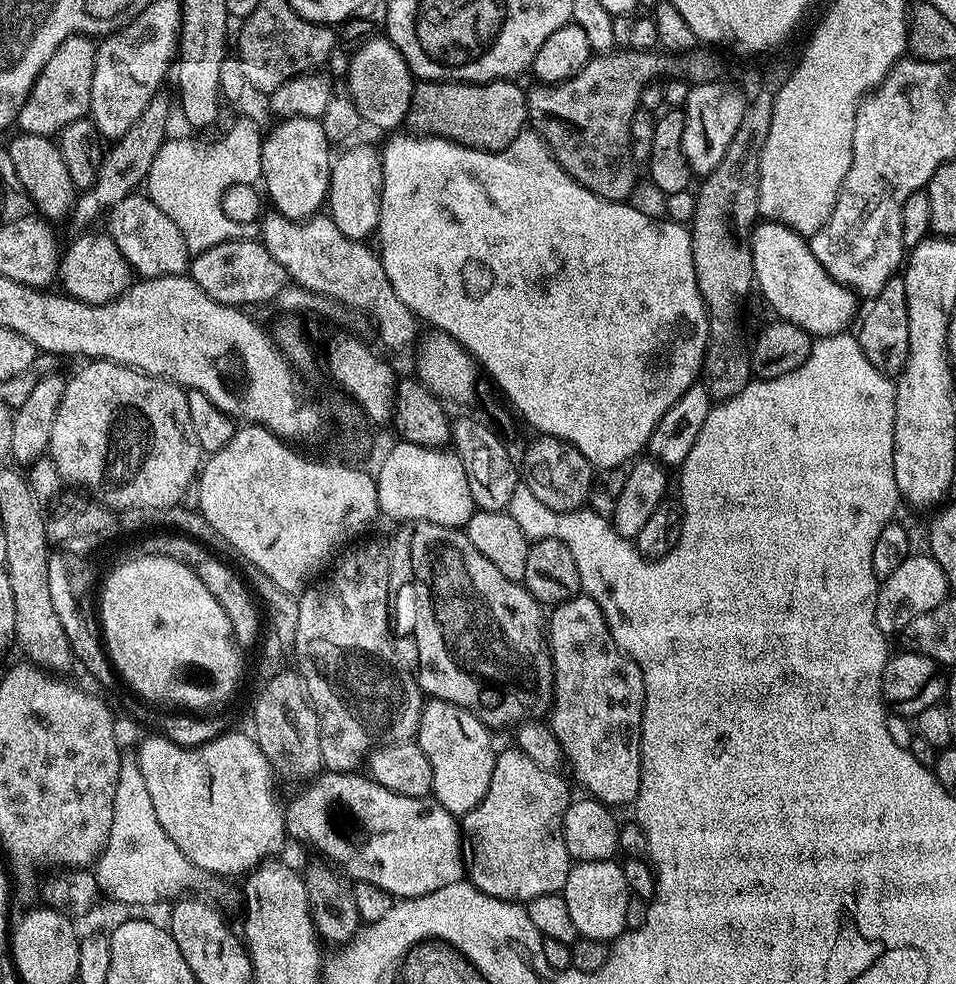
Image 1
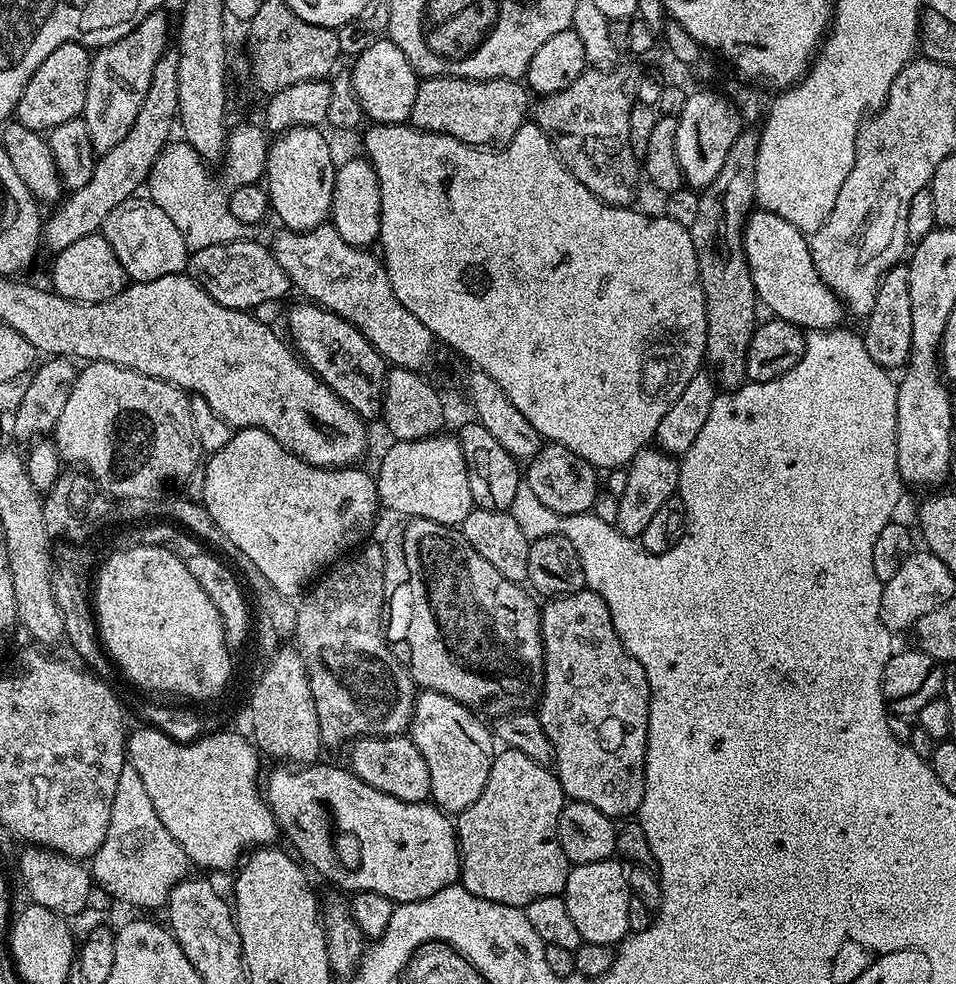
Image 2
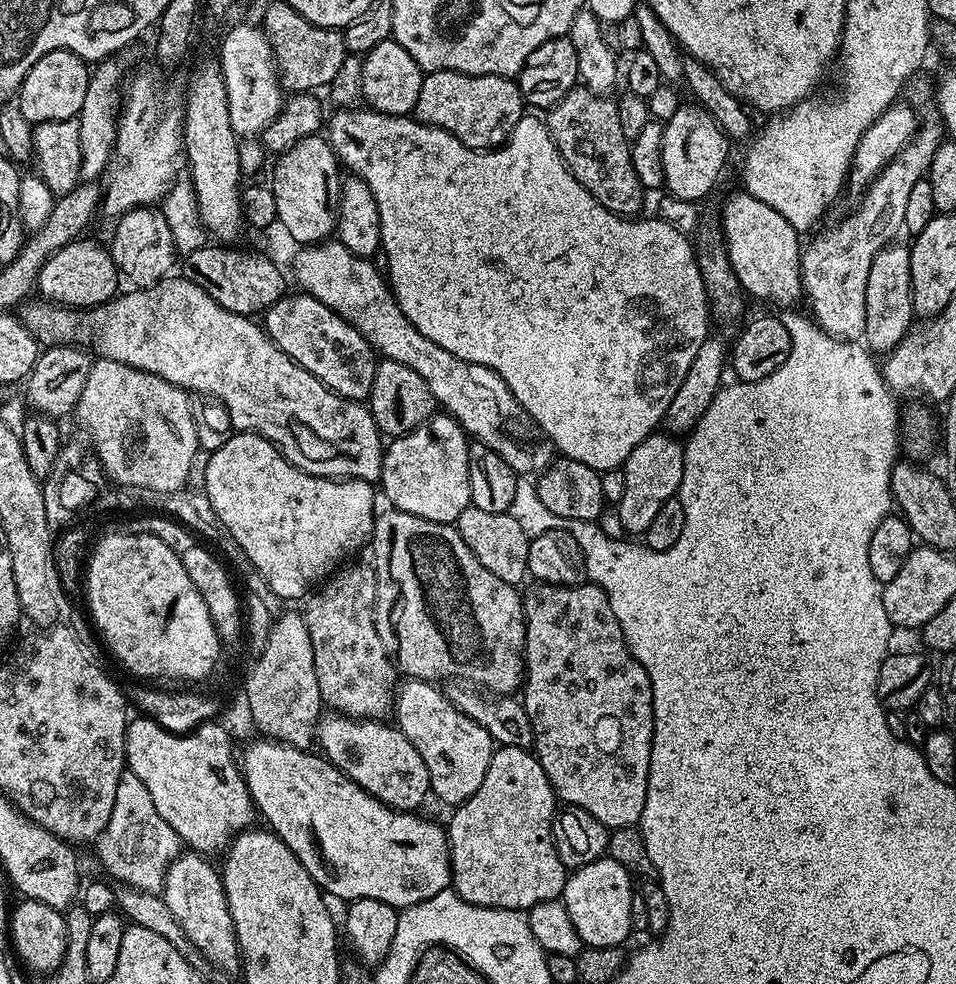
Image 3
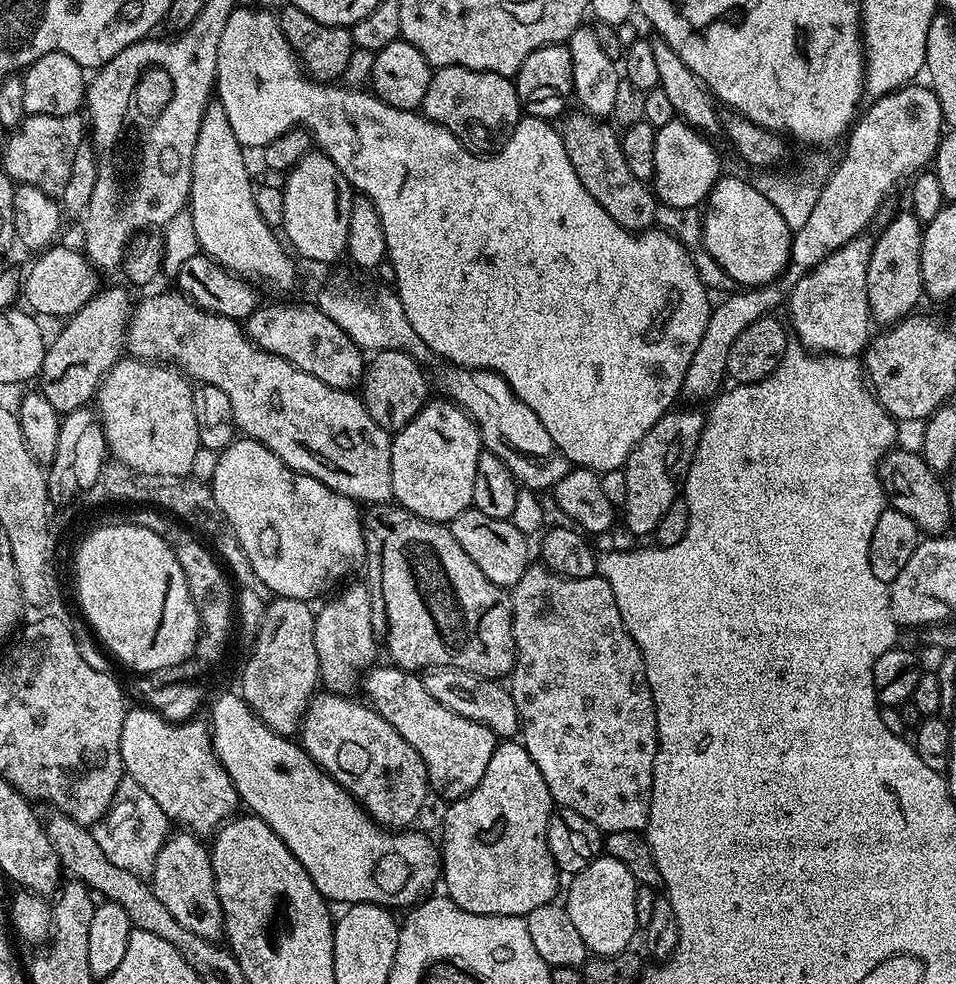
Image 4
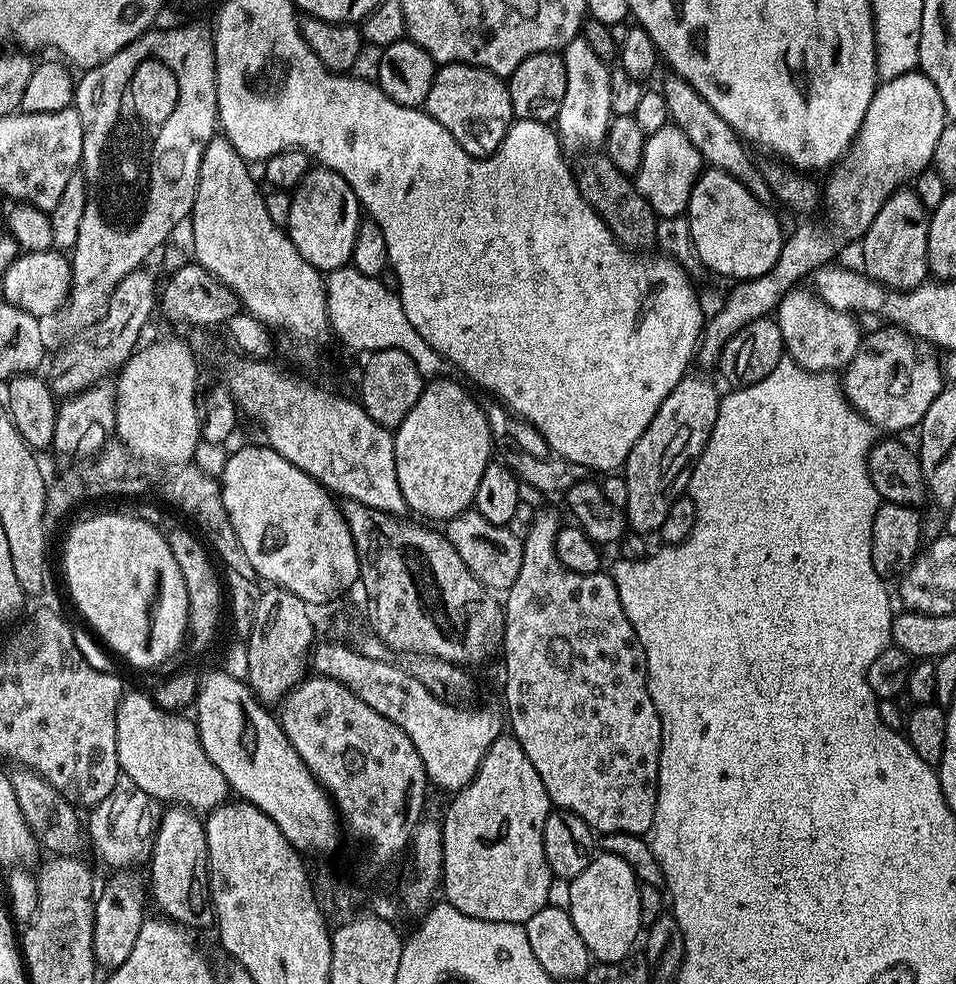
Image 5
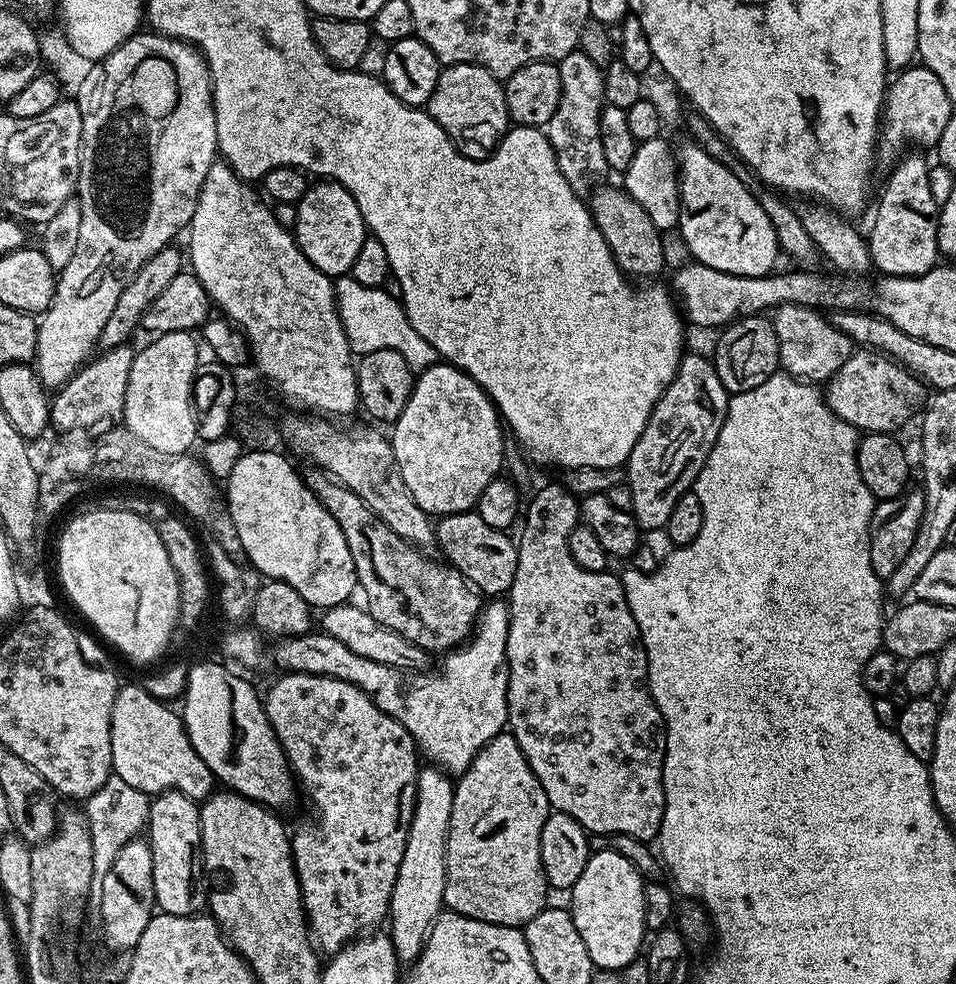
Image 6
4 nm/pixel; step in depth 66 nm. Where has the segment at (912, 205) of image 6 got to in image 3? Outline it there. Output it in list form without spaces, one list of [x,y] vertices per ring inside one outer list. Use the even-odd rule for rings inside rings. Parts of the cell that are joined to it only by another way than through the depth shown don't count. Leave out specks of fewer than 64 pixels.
[[[900,242],[883,248],[872,259],[870,278],[866,278],[866,326],[863,343],[873,353],[895,352],[913,327],[912,279],[910,278],[910,251]]]

